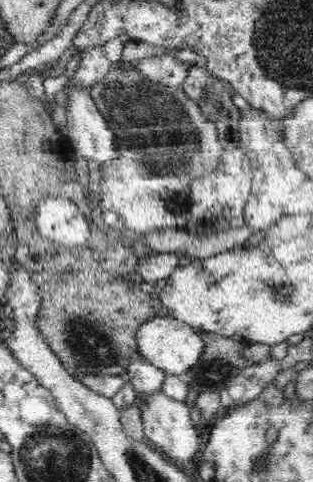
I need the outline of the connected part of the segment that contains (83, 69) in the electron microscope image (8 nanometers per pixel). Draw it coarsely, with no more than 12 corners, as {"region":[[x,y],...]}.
{"region":[[102,47],[83,50],[70,81],[89,89],[115,67]]}

